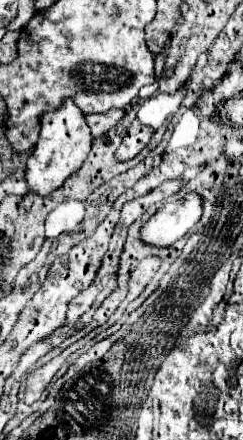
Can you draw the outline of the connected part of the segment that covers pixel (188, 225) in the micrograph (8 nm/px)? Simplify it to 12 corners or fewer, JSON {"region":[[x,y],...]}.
{"region":[[197,194],[165,202],[139,230],[153,248],[173,246],[203,212]]}

